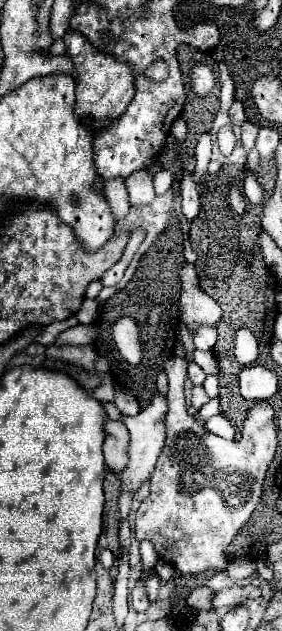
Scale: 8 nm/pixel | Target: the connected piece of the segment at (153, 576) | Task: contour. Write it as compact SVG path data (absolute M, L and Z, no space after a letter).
M155 570L151 571L146 578L140 578L140 582L143 584L148 594L149 600L154 602L158 598L159 592L159 578Z

